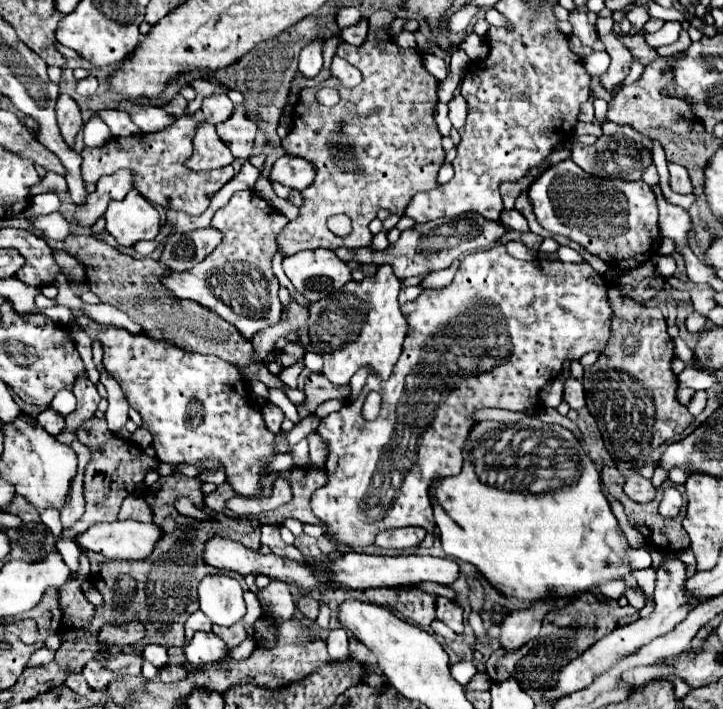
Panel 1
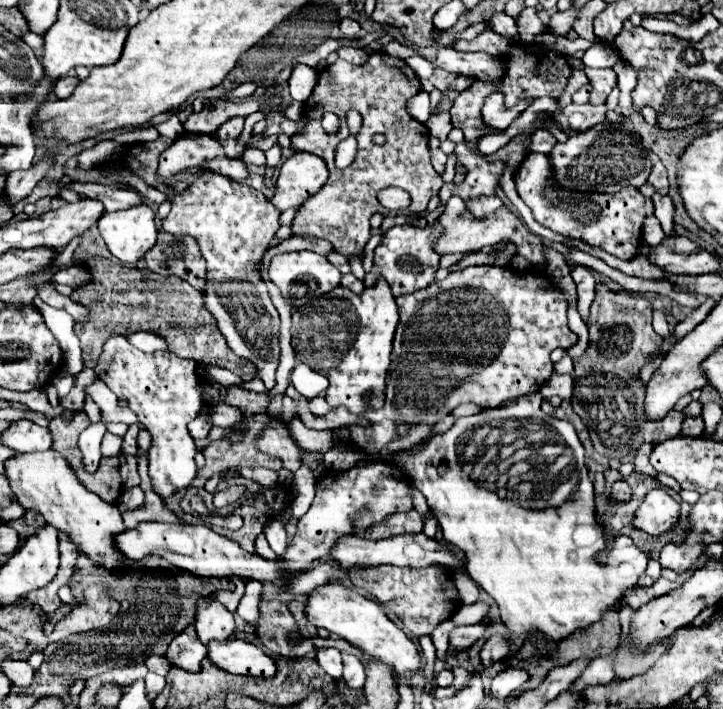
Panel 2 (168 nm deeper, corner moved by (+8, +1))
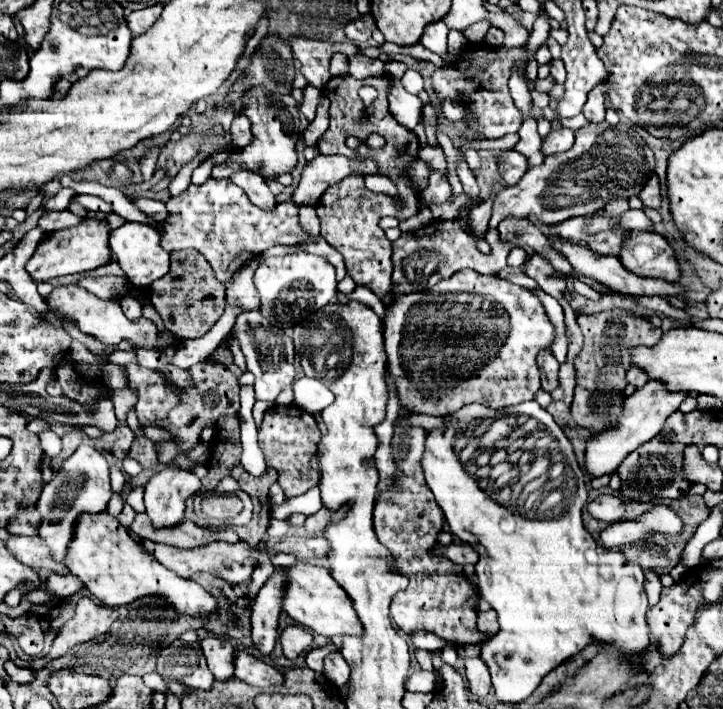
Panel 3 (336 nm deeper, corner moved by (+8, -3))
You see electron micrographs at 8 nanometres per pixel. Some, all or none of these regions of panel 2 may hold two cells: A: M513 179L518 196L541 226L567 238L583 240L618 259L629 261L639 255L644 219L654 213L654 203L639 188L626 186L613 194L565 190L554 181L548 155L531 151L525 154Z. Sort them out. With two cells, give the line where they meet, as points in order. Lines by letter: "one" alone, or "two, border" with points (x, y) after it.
A: one

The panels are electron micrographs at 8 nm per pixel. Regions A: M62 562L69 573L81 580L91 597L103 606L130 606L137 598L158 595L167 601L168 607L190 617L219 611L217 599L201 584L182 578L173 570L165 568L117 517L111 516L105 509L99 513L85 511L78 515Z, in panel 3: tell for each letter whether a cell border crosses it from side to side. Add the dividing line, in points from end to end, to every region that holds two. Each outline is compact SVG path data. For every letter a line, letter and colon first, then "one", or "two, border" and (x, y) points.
A: one

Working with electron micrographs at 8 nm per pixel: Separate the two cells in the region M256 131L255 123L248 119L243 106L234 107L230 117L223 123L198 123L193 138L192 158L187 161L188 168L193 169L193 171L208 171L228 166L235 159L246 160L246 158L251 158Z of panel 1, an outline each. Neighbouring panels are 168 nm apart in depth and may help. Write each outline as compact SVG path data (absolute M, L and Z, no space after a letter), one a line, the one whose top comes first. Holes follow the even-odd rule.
M243 106L234 107L230 117L223 123L215 124L215 127L234 159L251 158L257 127L251 119L248 119Z
M201 122L195 129L192 158L187 166L193 171L208 171L228 166L234 156L217 134L217 127L211 122Z

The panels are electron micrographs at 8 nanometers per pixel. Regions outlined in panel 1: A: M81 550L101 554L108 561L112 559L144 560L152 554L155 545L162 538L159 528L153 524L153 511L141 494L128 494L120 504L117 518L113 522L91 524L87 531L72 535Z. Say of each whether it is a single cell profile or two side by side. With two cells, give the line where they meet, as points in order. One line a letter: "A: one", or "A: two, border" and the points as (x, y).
A: two, border (116, 519), (134, 520), (152, 522)

